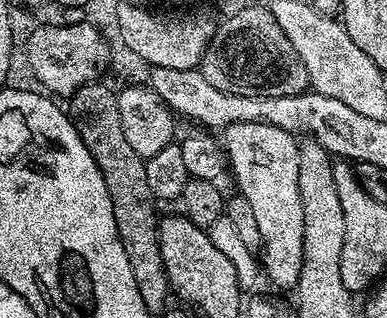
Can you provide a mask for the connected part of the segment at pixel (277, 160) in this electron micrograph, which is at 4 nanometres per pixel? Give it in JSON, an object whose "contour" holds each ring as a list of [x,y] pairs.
{"contour":[[[236,122],[221,133],[220,139],[226,150],[229,171],[234,172],[238,183],[237,191],[252,206],[256,226],[260,226],[260,268],[278,288],[293,289],[300,278],[302,251],[304,250],[304,206],[300,206],[300,162],[298,161],[298,140],[291,133],[264,122]]]}

